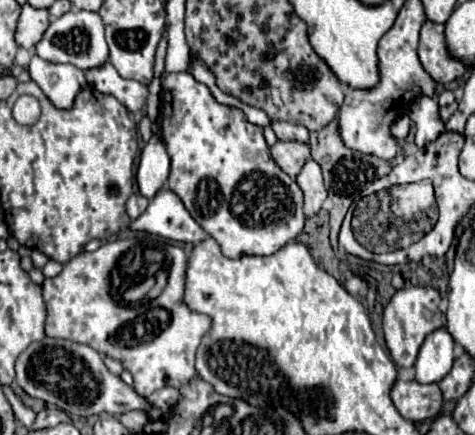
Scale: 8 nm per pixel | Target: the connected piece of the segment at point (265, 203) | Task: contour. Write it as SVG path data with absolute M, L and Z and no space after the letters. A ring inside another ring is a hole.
M190 72L166 74L162 80L162 140L172 160L168 188L178 194L190 216L220 244L228 258L242 254L268 256L294 240L306 222L302 212L302 190L296 180L284 174L270 156L270 148L262 136L262 128L246 122L244 114L236 108L218 104L210 90L196 82Z

